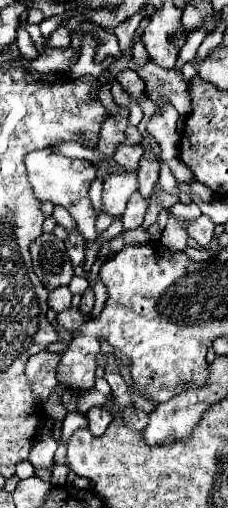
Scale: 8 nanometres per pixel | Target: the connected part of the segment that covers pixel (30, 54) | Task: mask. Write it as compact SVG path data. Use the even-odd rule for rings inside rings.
M23 31L23 33L17 35L17 47L19 47L19 51L21 51L21 57L25 57L25 59L29 59L29 61L39 55L39 51L35 49L35 45L33 45L33 41L31 41L31 37L29 37L27 31Z

